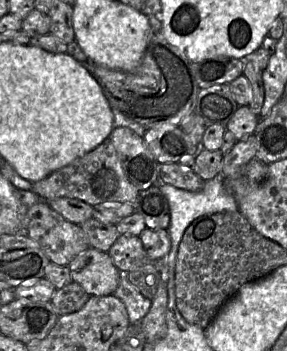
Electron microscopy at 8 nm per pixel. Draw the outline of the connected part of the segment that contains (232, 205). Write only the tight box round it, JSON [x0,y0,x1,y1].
[155,172,238,283]

